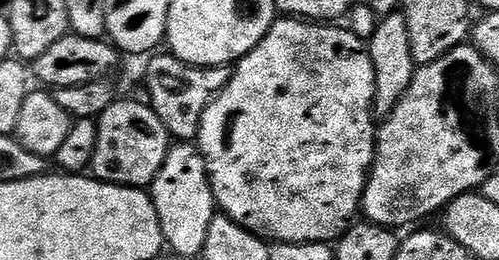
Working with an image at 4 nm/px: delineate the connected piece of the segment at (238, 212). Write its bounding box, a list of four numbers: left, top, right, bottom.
[197,16,377,244]

